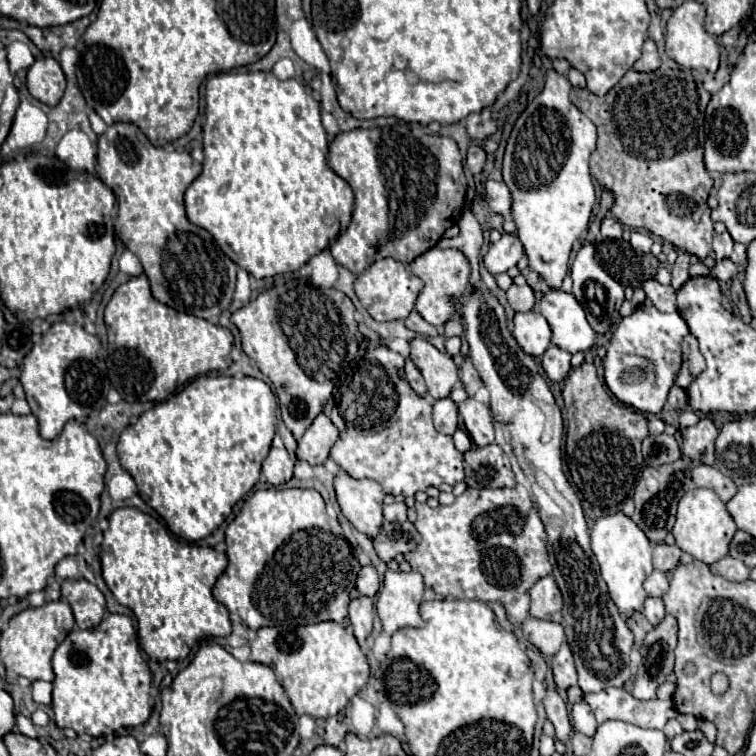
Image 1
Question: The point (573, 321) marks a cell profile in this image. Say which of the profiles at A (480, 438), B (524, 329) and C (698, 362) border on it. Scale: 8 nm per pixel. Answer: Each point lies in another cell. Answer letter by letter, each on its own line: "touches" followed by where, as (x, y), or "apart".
A: apart
B: touches (548, 325)
C: apart

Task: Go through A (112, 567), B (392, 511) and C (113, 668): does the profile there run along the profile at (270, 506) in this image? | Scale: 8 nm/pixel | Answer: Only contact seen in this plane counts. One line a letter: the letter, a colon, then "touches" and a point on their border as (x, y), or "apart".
A: touches (214, 584)
B: apart
C: apart

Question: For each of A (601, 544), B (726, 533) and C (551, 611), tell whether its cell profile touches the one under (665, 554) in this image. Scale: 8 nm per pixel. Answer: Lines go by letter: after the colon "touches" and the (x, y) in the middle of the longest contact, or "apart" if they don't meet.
A: touches (651, 557)
B: touches (679, 548)
C: apart

